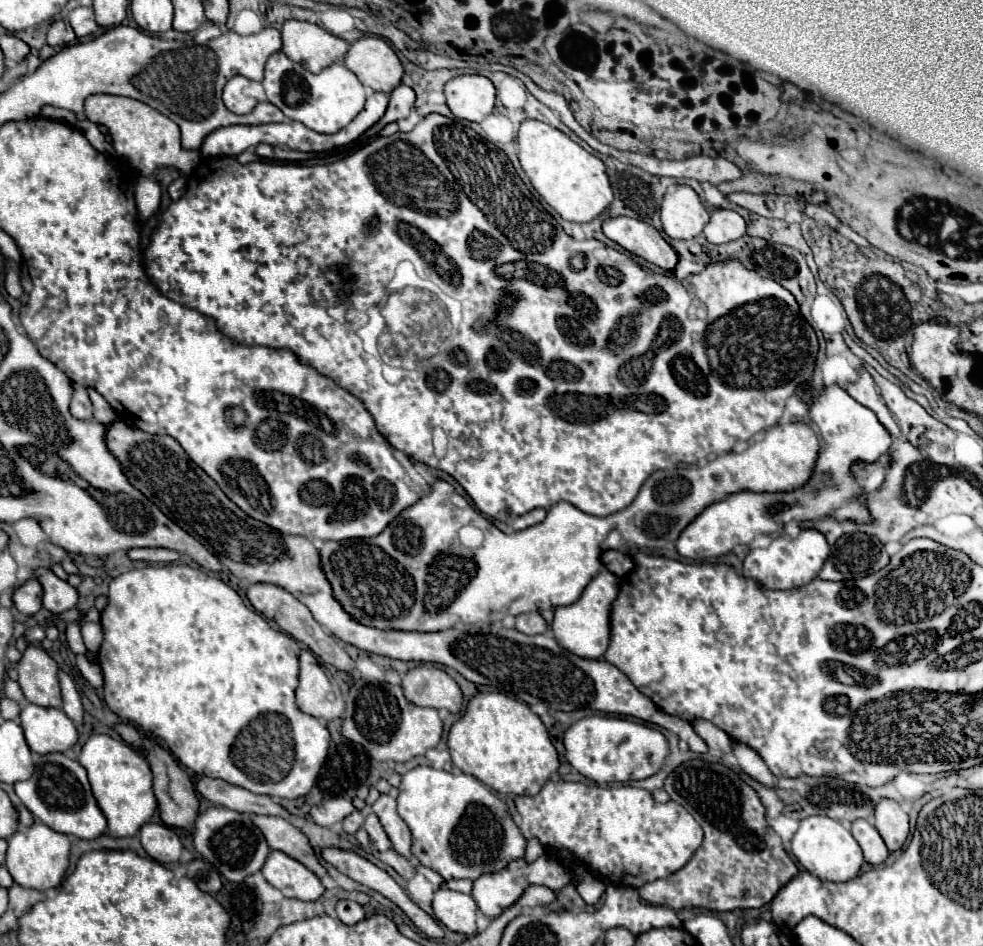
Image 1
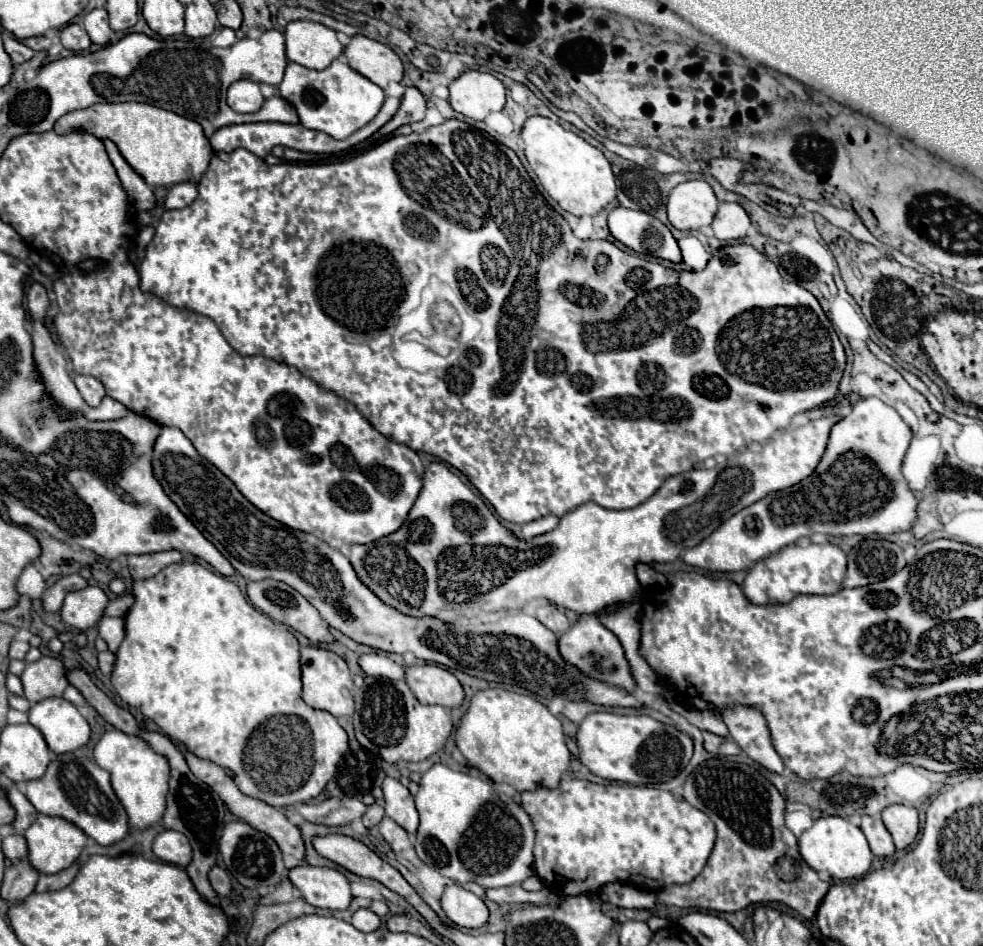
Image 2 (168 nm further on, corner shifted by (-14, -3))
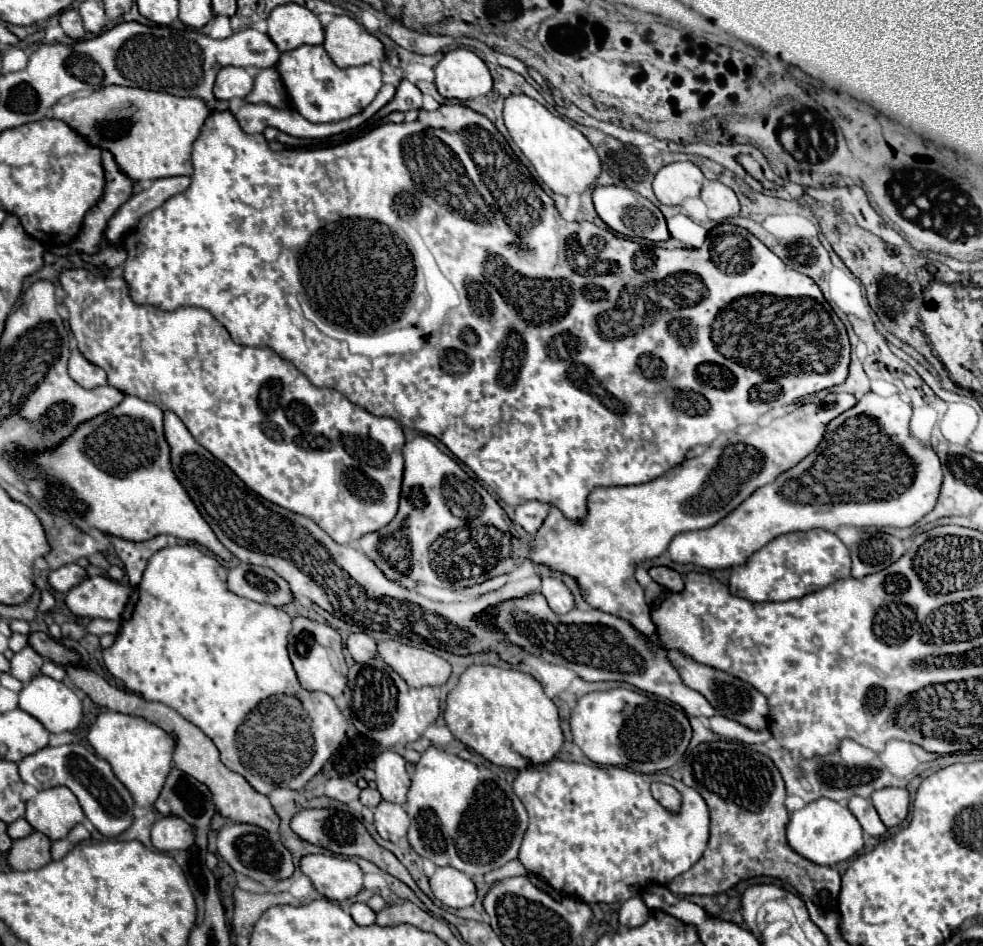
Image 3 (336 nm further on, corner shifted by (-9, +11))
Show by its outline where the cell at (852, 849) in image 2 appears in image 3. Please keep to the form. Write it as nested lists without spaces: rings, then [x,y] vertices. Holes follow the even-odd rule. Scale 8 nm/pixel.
[[[827,797],[808,803],[800,811],[794,811],[786,825],[786,837],[790,847],[804,859],[816,865],[830,865],[830,867],[834,867],[840,861],[848,861],[852,855],[856,855],[864,847],[862,839],[864,833],[858,819],[850,813],[848,801],[849,799],[830,801]]]

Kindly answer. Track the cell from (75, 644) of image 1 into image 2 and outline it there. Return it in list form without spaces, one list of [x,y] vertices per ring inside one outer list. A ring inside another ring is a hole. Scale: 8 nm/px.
[[[87,587],[81,591],[73,591],[65,597],[65,603],[61,607],[61,617],[67,625],[87,631],[89,627],[97,625],[99,619],[105,615],[105,607],[109,603],[109,597],[99,587]]]

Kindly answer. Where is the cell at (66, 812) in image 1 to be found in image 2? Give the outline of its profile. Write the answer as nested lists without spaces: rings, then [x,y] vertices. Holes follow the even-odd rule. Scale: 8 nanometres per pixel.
[[[73,753],[57,755],[41,779],[27,781],[27,799],[43,815],[63,817],[77,827],[81,827],[99,845],[113,845],[129,833],[129,817],[117,799],[109,773],[101,769],[95,761],[87,757],[77,757]]]

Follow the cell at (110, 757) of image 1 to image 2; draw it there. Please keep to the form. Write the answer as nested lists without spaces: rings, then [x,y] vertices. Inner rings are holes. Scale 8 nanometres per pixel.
[[[111,729],[95,745],[93,757],[99,767],[111,773],[111,785],[129,815],[129,823],[135,829],[143,831],[161,821],[169,789],[169,763],[165,755],[155,753],[139,735],[127,735],[119,729]]]

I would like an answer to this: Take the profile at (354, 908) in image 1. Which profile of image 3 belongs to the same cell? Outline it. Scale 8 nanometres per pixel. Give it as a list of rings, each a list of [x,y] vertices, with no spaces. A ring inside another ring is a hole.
[[[354,903],[350,907],[350,915],[358,925],[372,925],[376,921],[376,913],[366,903]]]

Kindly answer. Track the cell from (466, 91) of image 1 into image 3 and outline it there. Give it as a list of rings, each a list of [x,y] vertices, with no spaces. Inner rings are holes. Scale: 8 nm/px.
[[[454,49],[434,67],[438,93],[446,99],[476,99],[492,91],[492,75],[486,63],[468,49]]]

